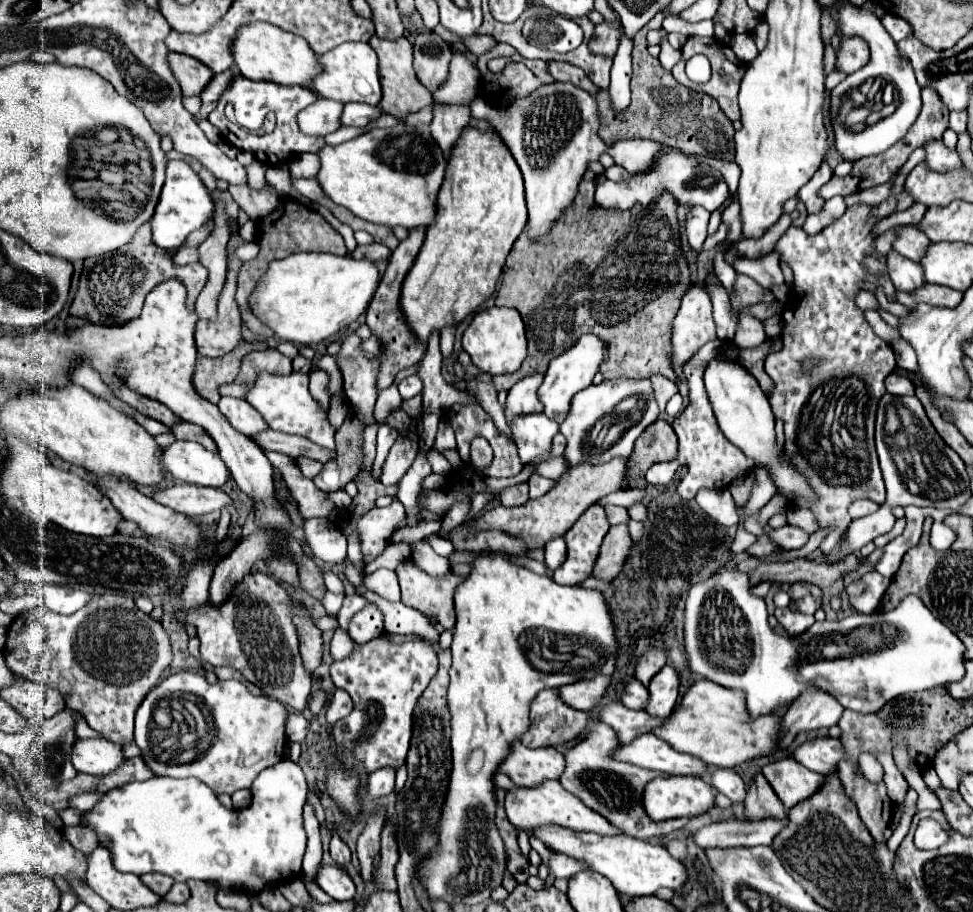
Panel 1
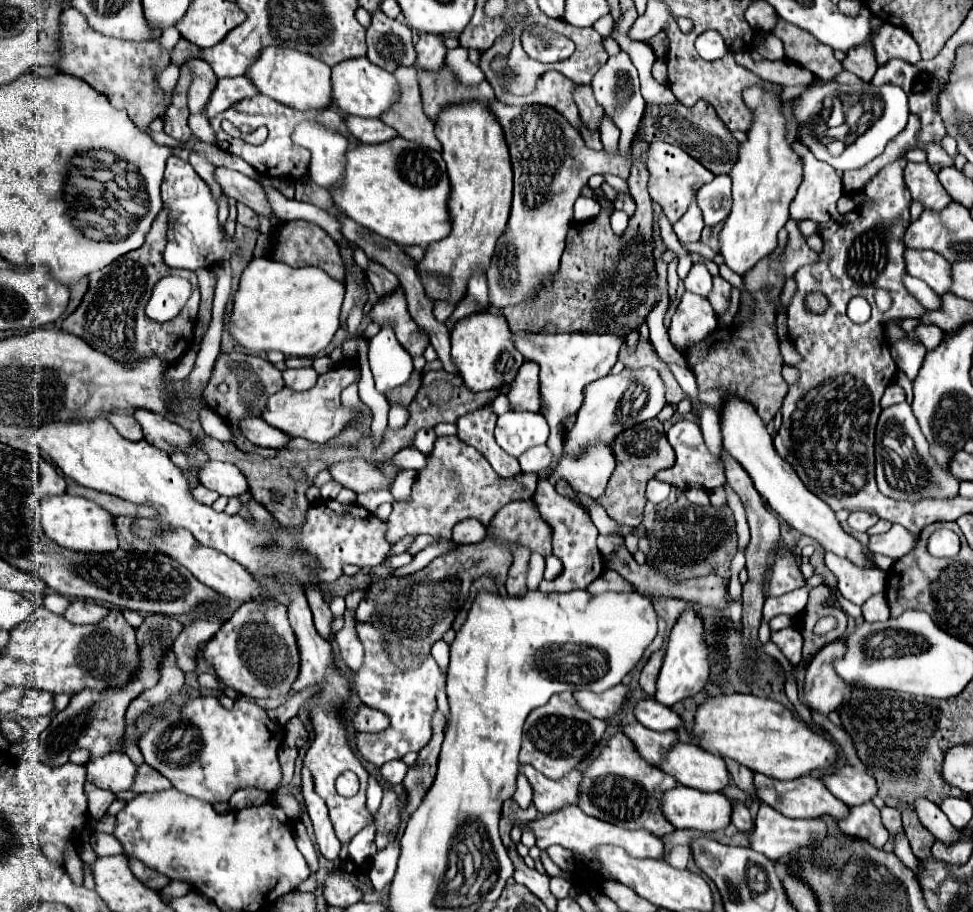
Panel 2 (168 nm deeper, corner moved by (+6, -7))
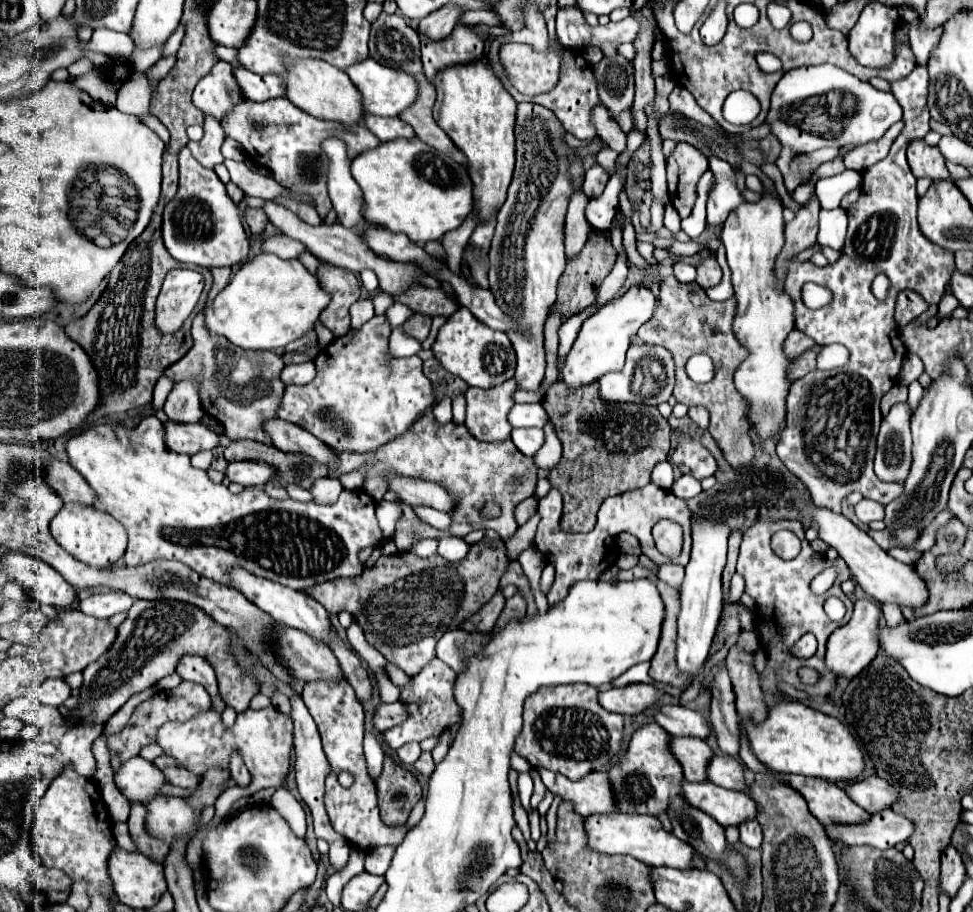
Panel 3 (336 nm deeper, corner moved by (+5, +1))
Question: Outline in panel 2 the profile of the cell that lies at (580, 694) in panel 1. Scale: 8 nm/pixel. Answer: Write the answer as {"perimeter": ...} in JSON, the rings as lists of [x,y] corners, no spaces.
{"perimeter":[[[616,685],[614,689],[608,689],[604,693],[592,693],[592,691],[576,691],[574,693],[578,705],[592,713],[598,719],[608,719],[612,717],[630,697],[630,687],[626,685]]]}

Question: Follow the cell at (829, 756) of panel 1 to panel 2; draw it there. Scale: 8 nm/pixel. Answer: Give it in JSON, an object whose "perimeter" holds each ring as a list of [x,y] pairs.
{"perimeter":[[[840,767],[834,773],[824,777],[824,785],[830,789],[834,797],[844,801],[850,807],[872,801],[878,793],[876,779],[866,771],[858,771],[856,767]]]}

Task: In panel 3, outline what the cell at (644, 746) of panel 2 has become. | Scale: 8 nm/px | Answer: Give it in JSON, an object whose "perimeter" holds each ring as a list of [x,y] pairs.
{"perimeter":[[[669,735],[669,751],[681,763],[685,779],[689,781],[705,781],[705,761],[713,757],[713,751],[703,739],[697,737],[677,737]]]}

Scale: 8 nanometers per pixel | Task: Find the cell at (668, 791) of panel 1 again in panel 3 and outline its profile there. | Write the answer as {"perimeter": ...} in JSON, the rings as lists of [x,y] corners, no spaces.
{"perimeter":[[[711,781],[681,783],[681,797],[695,809],[711,815],[719,825],[739,825],[745,817],[755,817],[753,799],[741,791],[723,789]]]}

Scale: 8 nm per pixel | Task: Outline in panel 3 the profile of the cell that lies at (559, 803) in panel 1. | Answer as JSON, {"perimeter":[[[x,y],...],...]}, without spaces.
{"perimeter":[[[603,813],[603,815],[587,815],[585,817],[585,833],[587,845],[593,851],[607,855],[631,855],[647,865],[665,865],[675,869],[693,867],[691,859],[695,851],[677,839],[673,833],[667,833],[657,817],[629,817],[621,813]]]}

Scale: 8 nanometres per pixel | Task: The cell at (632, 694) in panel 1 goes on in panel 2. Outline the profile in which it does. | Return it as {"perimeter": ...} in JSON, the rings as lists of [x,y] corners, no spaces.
{"perimeter":[[[654,699],[638,701],[634,715],[648,729],[656,729],[656,731],[674,729],[676,731],[678,727],[682,727],[682,719],[670,707],[664,707]]]}

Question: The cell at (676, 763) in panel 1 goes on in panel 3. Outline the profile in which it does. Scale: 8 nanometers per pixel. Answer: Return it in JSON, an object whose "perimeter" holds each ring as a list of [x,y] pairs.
{"perimeter":[[[715,755],[707,765],[707,779],[719,787],[743,791],[747,787],[743,779],[743,765],[739,759],[729,755]]]}

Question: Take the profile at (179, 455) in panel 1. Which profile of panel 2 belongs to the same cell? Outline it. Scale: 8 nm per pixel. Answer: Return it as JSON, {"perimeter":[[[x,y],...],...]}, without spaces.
{"perimeter":[[[208,461],[198,465],[196,469],[198,481],[208,487],[218,491],[220,495],[226,497],[240,497],[248,491],[248,481],[240,469],[232,463],[220,463],[220,461]]]}

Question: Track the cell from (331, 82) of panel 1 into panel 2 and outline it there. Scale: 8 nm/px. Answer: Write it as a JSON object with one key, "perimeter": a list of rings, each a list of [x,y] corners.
{"perimeter":[[[366,57],[360,59],[348,59],[342,61],[338,65],[332,67],[332,97],[334,97],[334,105],[350,115],[358,115],[358,117],[380,117],[382,113],[386,113],[388,109],[392,109],[392,105],[398,99],[398,83],[394,79],[392,73],[380,69],[378,65],[370,63]]]}

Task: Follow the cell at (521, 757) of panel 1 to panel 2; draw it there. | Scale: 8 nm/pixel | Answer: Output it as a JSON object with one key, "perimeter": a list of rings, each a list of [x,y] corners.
{"perimeter":[[[522,765],[520,771],[528,777],[534,789],[534,805],[540,813],[548,815],[554,813],[556,809],[562,809],[562,805],[578,805],[582,777],[580,771],[570,771],[568,777],[562,777],[558,781],[544,777],[532,765]]]}

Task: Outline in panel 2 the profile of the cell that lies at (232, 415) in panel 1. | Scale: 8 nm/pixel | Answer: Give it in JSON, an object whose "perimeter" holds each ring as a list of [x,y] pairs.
{"perimeter":[[[262,417],[242,419],[240,421],[240,431],[248,441],[252,441],[254,445],[260,445],[260,447],[282,449],[292,441],[292,437],[288,437],[286,433],[280,433],[280,429],[268,425]]]}

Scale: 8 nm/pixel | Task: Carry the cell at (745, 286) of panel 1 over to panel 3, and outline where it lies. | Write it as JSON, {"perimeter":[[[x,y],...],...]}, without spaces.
{"perimeter":[[[711,255],[707,261],[703,261],[699,267],[697,267],[699,275],[697,275],[697,283],[703,287],[703,289],[709,289],[709,287],[715,287],[719,285],[721,281],[721,267],[715,259],[715,255]]]}

